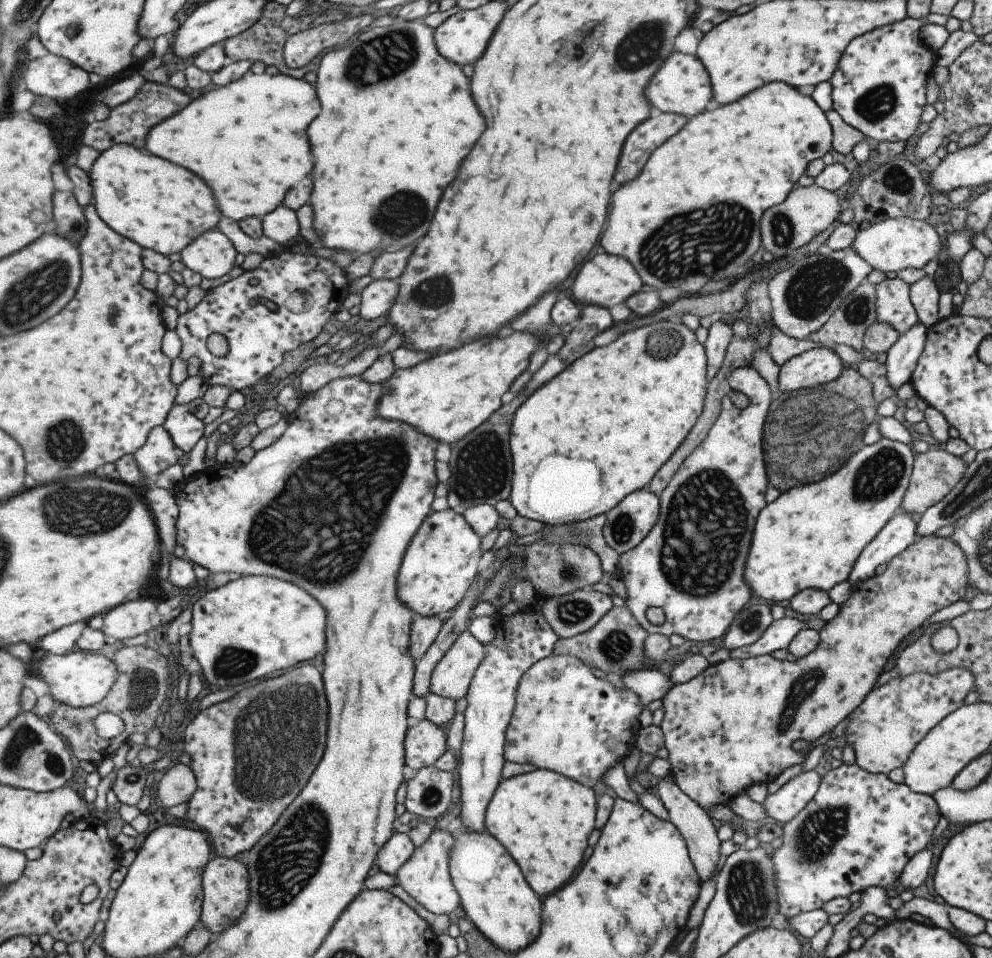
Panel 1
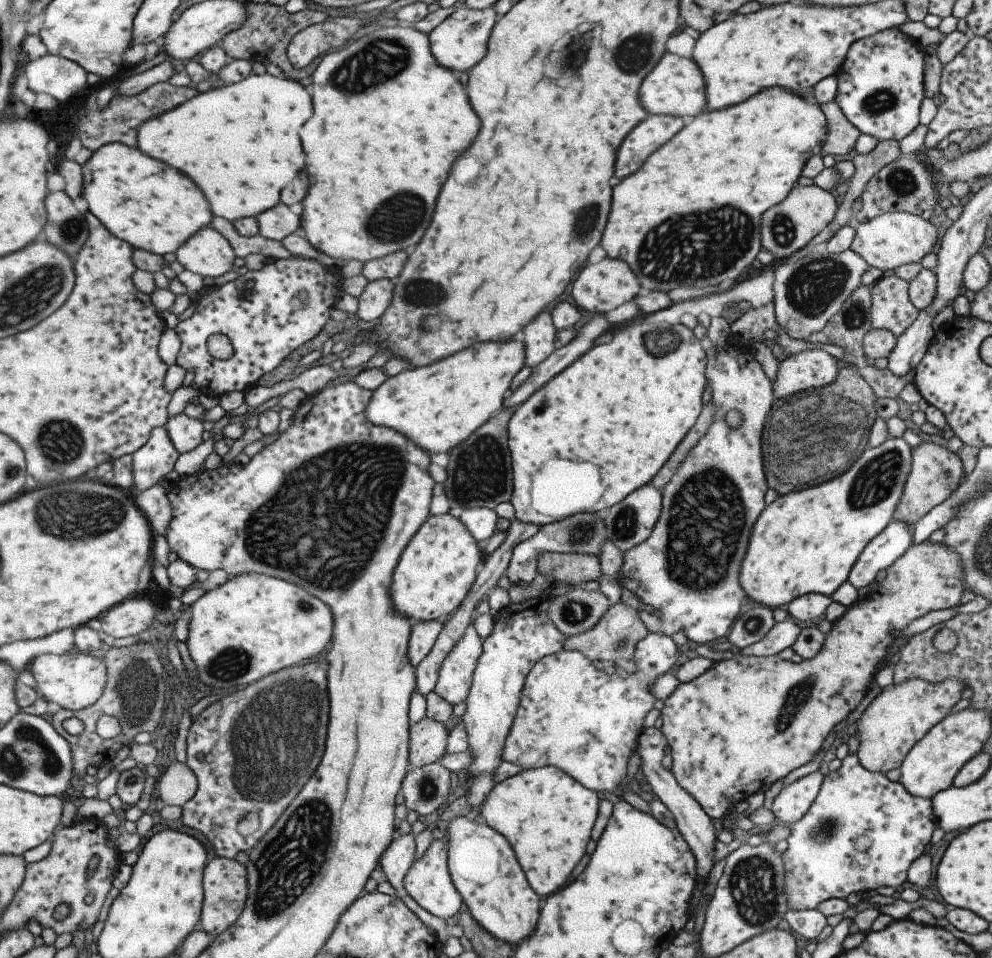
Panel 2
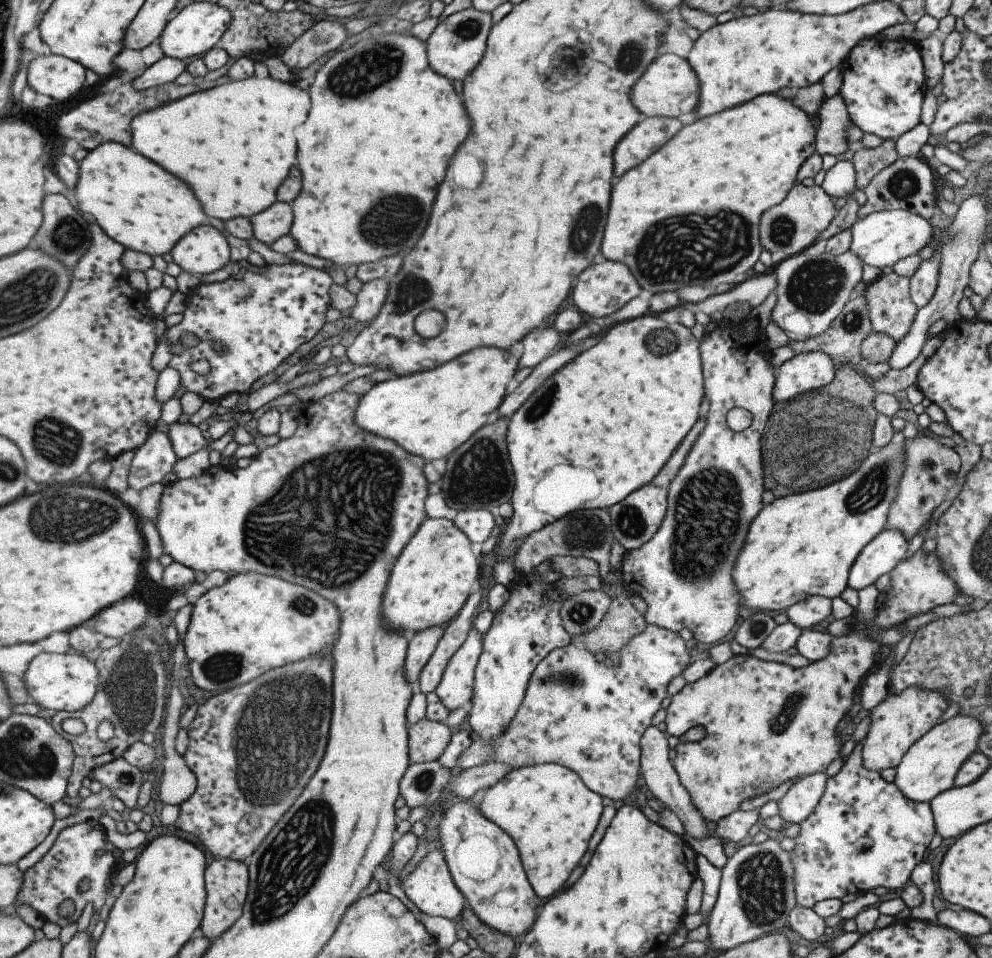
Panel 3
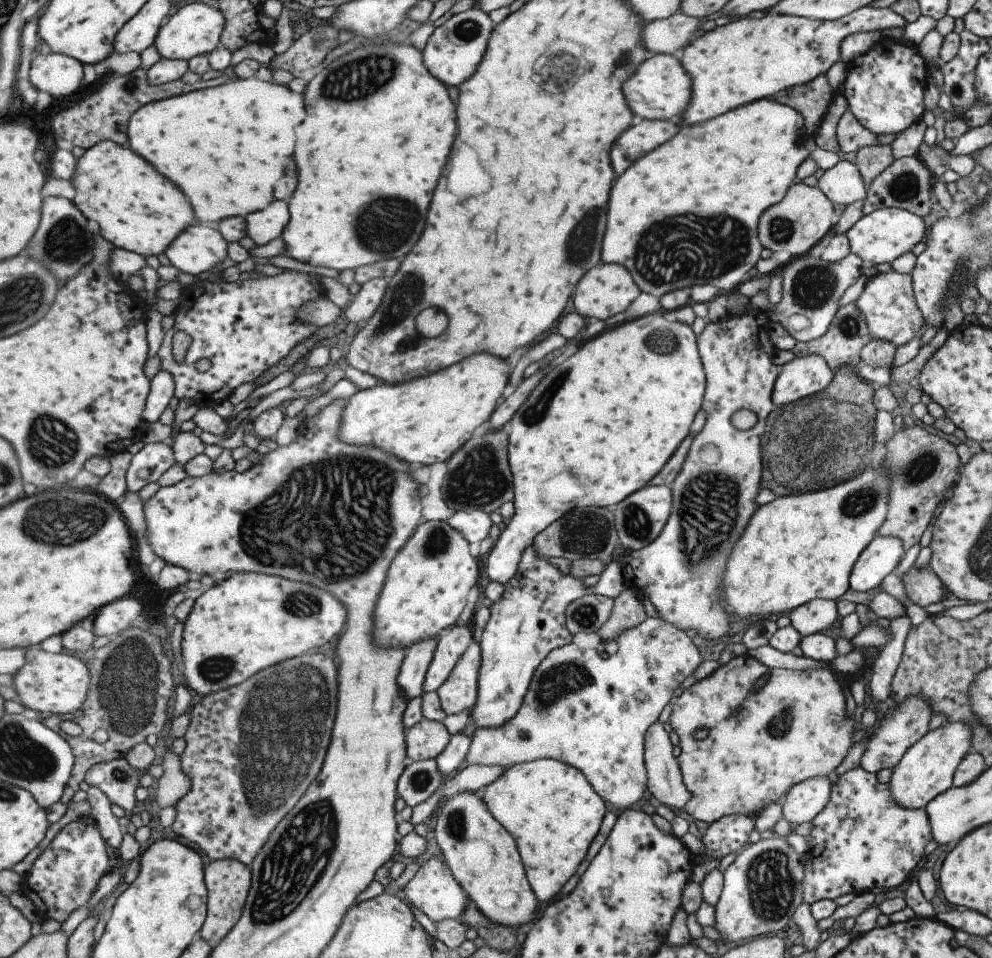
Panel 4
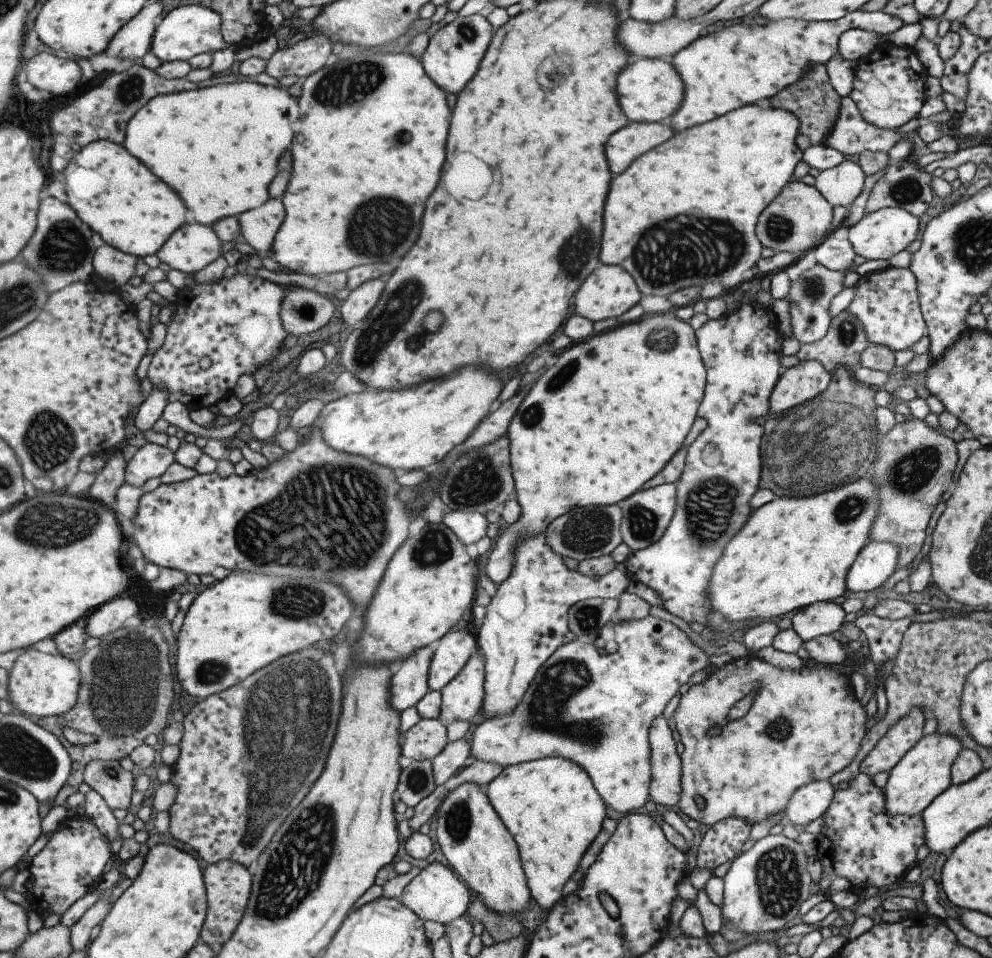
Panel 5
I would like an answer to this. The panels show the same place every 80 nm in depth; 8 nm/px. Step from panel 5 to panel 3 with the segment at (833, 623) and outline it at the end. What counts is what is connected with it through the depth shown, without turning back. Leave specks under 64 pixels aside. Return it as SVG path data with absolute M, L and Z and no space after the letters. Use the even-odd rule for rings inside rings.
M811 595L807 599L789 605L786 615L791 624L805 630L825 620L830 614L830 606L831 601L827 597Z

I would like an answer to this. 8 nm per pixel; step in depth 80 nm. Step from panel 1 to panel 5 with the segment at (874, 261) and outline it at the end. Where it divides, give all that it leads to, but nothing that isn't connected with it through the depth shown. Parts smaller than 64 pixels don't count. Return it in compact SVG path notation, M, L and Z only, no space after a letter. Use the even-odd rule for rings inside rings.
M885 207L873 213L867 213L854 226L847 227L841 235L851 244L853 252L861 260L889 260L913 242L918 230L917 217L896 207Z

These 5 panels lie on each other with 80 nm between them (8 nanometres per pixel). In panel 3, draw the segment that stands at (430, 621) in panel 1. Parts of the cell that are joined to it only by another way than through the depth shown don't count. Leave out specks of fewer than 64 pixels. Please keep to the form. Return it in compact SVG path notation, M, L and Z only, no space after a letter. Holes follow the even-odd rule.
M441 626L427 627L415 631L408 637L403 672L409 684L415 686L419 671L424 667L427 659L434 651L437 641L441 638L442 629Z

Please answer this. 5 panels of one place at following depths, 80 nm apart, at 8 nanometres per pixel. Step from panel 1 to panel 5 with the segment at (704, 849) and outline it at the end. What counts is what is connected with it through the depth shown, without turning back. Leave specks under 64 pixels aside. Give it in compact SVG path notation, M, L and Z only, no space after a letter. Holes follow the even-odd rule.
M661 714L652 721L648 734L651 764L649 796L655 804L668 809L677 805L681 792L680 756L675 752L676 744L671 732L667 719Z

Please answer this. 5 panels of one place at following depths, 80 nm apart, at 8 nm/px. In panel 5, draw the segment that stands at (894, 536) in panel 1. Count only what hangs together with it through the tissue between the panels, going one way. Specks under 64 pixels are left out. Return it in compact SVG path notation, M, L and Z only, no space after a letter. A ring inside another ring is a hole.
M868 541L845 574L845 588L867 592L881 587L895 571L897 546L889 542Z

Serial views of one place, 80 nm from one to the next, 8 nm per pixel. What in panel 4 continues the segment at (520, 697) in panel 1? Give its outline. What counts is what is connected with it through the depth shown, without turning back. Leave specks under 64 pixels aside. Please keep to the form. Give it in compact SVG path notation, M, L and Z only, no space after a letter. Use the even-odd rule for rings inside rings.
M646 617L643 622L637 626L631 627L623 631L615 638L617 651L615 654L603 659L595 649L580 649L574 643L557 647L548 652L543 660L537 665L533 671L533 676L529 686L527 687L523 702L519 710L515 713L512 719L504 722L500 727L495 728L476 728L471 736L470 745L467 749L464 762L465 765L499 765L503 769L508 769L510 766L521 763L528 763L539 759L553 759L561 761L566 765L576 768L585 780L591 785L591 788L600 796L605 802L613 804L615 808L626 809L633 806L637 800L646 797L646 770L643 760L644 755L644 734L645 731L657 721L659 712L663 710L663 706L669 702L673 690L678 687L678 684L689 674L693 674L696 666L701 664L701 657L698 654L698 642L696 639L690 639L685 635L685 631L675 628L673 625L663 622L657 617Z

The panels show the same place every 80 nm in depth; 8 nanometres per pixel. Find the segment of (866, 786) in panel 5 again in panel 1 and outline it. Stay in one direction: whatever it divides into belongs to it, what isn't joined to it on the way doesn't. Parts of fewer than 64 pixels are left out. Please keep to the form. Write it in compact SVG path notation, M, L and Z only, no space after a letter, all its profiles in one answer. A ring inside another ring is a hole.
M841 764L839 768L835 770L829 770L825 776L820 778L820 784L815 792L815 796L809 804L805 804L805 808L789 822L781 826L781 846L771 852L771 862L773 862L773 874L775 874L775 882L777 888L777 904L779 904L779 913L781 916L787 919L791 916L801 914L801 912L813 911L821 909L821 906L836 897L848 897L853 892L861 893L867 888L889 888L893 887L901 874L901 870L906 866L907 862L917 852L930 847L933 842L931 839L933 829L935 828L938 819L940 818L939 812L937 812L937 806L933 801L932 796L925 794L917 794L907 786L902 784L893 784L886 775L882 773L867 773L865 770L861 770L859 766L854 764Z

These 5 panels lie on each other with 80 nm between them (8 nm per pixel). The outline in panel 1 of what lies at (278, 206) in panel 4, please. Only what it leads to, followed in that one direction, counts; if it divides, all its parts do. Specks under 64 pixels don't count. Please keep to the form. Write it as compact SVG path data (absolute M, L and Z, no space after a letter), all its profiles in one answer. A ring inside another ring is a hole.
M283 204L268 215L260 217L262 235L271 238L284 248L291 239L299 239L295 212Z

